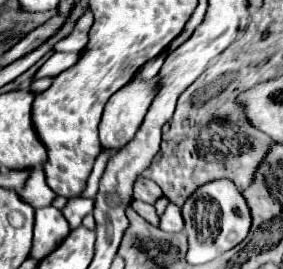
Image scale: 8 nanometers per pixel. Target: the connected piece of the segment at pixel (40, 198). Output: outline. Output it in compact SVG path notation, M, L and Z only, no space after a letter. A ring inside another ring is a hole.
M36 165L36 167L32 169L30 179L26 181L26 185L24 185L24 189L22 189L20 193L22 193L22 197L26 197L36 209L38 209L38 207L48 207L48 205L54 201L54 197L56 197L56 193L52 193L52 189L46 185L44 173L42 173L42 167L40 167L40 165Z

